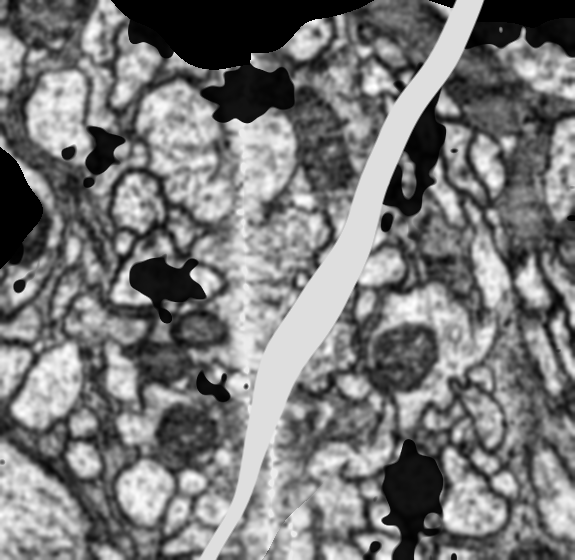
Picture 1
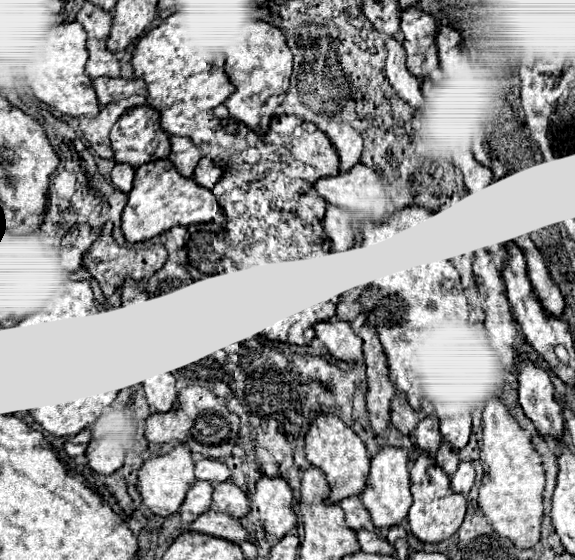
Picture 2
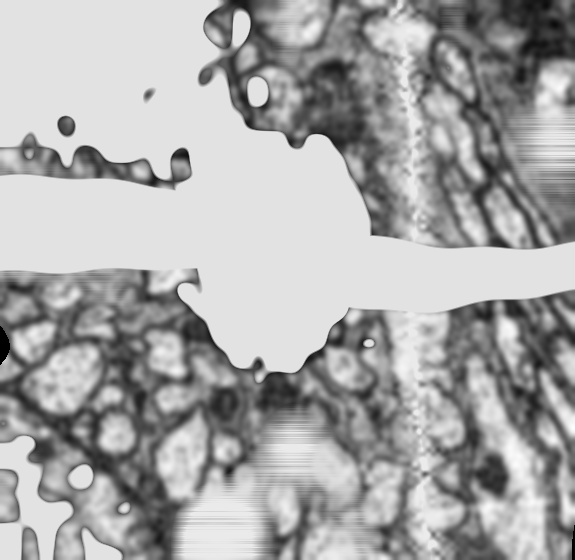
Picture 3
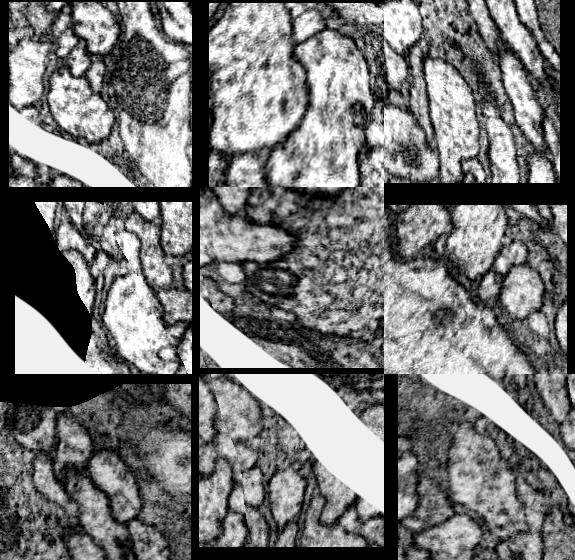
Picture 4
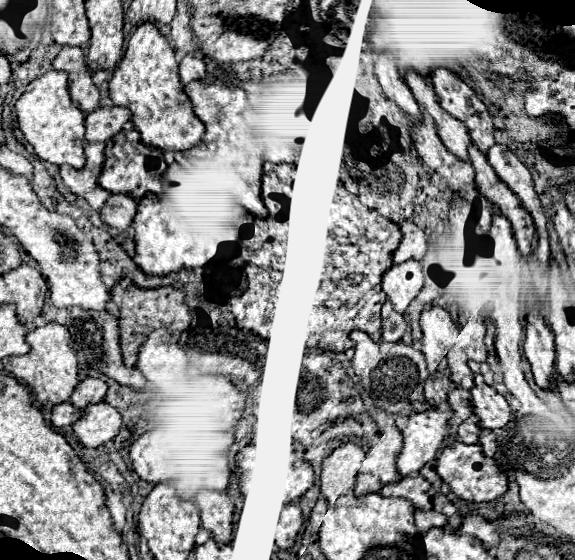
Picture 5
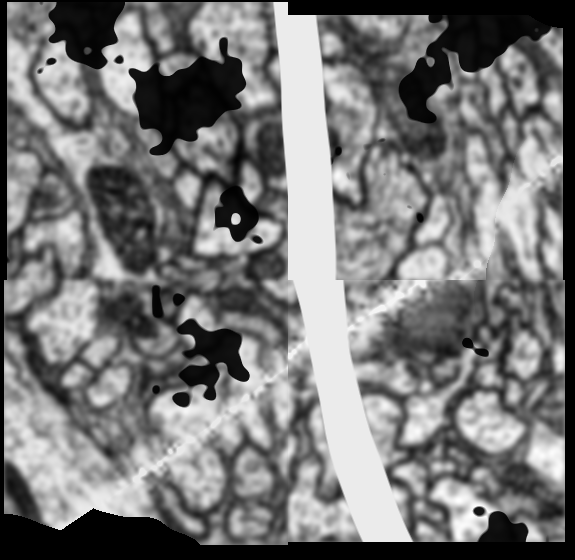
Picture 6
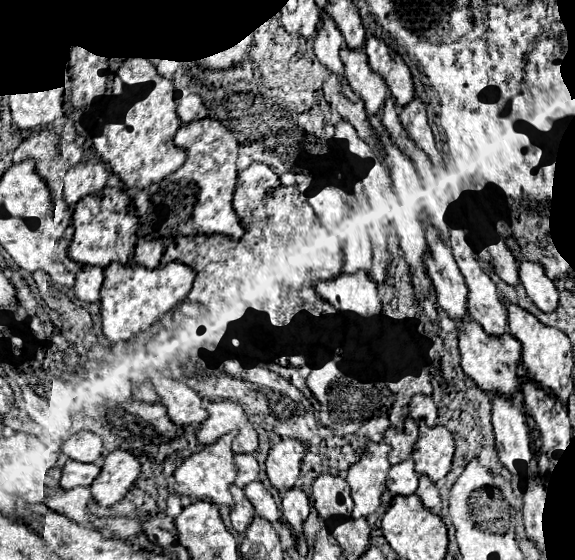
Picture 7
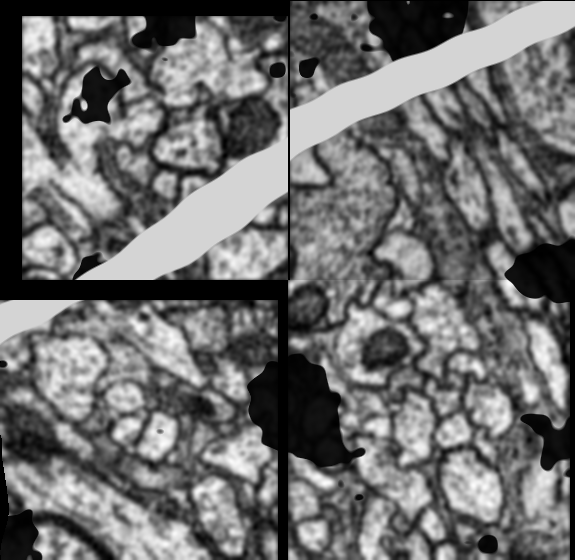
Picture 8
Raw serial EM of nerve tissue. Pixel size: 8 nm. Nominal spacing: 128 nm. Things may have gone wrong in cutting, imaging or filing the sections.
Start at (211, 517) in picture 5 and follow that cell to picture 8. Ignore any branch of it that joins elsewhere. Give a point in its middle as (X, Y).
(300, 499)

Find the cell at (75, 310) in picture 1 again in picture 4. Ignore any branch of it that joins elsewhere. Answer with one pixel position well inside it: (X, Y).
(566, 549)

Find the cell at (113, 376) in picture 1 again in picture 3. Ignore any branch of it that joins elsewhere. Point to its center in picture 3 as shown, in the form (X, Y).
(166, 356)

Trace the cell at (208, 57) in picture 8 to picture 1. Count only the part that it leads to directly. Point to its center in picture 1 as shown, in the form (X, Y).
(179, 124)

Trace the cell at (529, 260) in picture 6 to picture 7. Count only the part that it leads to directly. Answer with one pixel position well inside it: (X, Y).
(376, 178)

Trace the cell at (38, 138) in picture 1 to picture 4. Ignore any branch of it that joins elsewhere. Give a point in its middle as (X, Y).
(132, 315)

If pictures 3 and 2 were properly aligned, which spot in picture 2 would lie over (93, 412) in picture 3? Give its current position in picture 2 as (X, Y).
(98, 435)

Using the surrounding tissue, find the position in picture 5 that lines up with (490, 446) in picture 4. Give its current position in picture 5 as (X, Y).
(41, 210)

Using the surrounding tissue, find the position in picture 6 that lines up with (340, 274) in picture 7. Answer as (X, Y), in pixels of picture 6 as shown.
(417, 256)

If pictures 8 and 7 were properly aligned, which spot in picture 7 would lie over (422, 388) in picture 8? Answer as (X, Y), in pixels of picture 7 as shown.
(385, 436)

